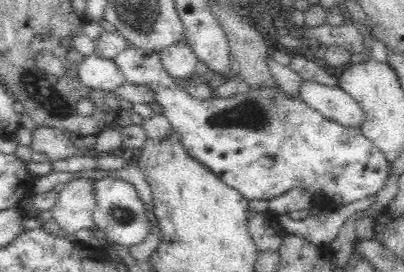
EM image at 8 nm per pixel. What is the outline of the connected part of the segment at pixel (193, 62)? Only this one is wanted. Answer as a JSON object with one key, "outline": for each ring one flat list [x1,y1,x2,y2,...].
{"outline":[[186,42,165,48,160,53,160,62,167,74,179,82,196,78,198,59]]}

